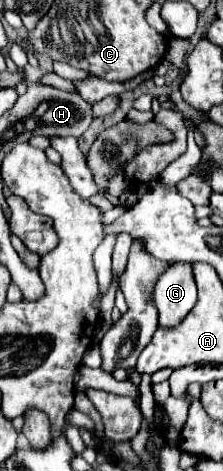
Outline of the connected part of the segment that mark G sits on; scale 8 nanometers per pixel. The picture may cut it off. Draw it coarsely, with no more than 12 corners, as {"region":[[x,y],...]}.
{"region":[[189,264],[153,286],[160,327],[176,326],[197,302]]}

